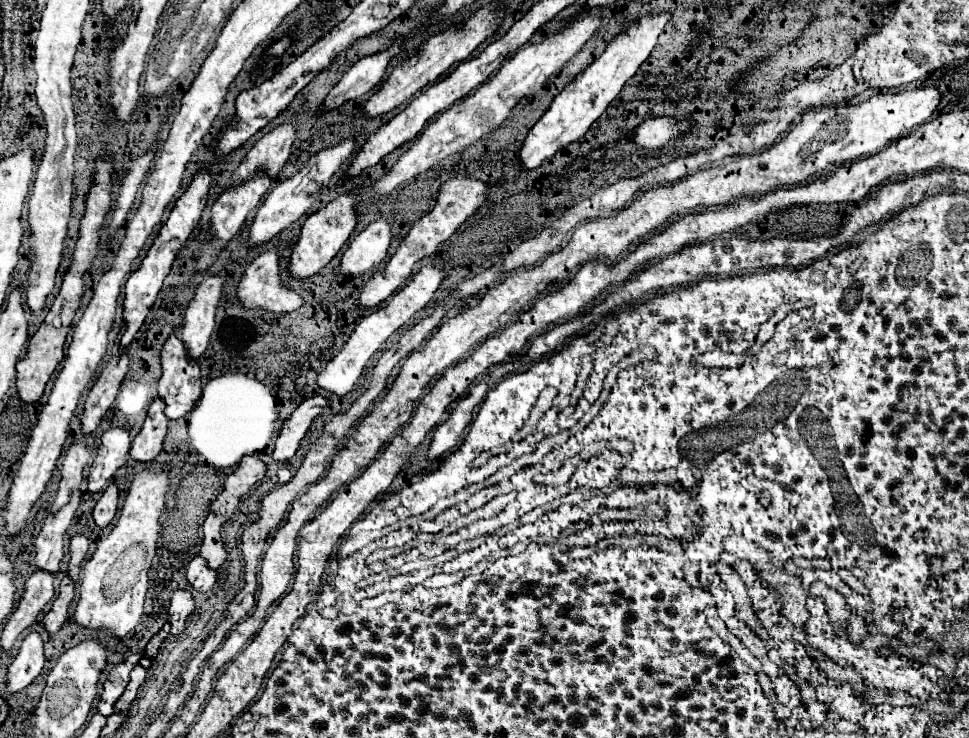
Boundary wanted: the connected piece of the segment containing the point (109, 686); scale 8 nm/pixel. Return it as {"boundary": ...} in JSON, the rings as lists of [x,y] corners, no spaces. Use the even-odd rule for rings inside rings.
{"boundary":[[[132,654],[128,656],[122,664],[116,664],[110,672],[108,672],[108,678],[104,682],[104,692],[100,696],[100,702],[98,702],[98,712],[104,714],[104,716],[110,716],[114,712],[114,704],[118,702],[118,698],[122,696],[128,680],[130,680],[130,672],[132,668],[138,664],[138,660],[142,658],[144,654]]]}

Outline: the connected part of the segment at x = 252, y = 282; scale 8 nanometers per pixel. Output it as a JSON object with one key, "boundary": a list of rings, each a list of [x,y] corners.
{"boundary":[[[276,248],[252,260],[238,284],[238,298],[246,308],[258,306],[270,312],[292,312],[304,304],[302,296],[282,282]]]}

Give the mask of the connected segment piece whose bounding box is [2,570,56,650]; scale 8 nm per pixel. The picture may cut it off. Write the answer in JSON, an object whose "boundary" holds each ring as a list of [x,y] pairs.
{"boundary":[[[38,570],[28,578],[28,582],[24,584],[22,598],[18,600],[12,616],[4,626],[2,632],[4,650],[12,648],[16,636],[36,620],[36,616],[42,612],[46,602],[54,596],[54,580],[56,580],[56,572],[48,572],[48,570]]]}

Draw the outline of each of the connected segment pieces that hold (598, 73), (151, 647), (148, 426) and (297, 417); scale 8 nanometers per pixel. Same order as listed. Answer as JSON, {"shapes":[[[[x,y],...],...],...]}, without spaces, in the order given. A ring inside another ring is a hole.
{"shapes":[[[[656,14],[656,16],[646,16],[642,18],[636,26],[632,26],[628,32],[616,36],[616,40],[606,48],[606,52],[594,60],[592,66],[588,66],[580,76],[576,76],[550,104],[546,114],[536,122],[536,126],[530,130],[522,150],[520,158],[524,168],[532,170],[538,168],[546,158],[554,156],[560,148],[580,140],[590,124],[606,110],[606,106],[618,96],[622,86],[626,84],[628,78],[636,74],[640,64],[650,56],[652,48],[656,46],[658,34],[664,30],[666,22],[670,20],[670,14]]],[[[166,624],[166,626],[148,642],[148,646],[146,646],[146,656],[148,656],[148,658],[154,658],[154,656],[158,654],[158,648],[160,648],[162,640],[164,640],[168,634],[170,634],[170,624]]],[[[156,398],[150,404],[150,410],[140,434],[134,438],[130,456],[138,462],[152,462],[162,450],[166,428],[168,428],[168,418],[164,414],[164,400]]],[[[314,394],[310,398],[306,398],[294,412],[292,416],[282,424],[280,434],[276,438],[276,448],[272,458],[278,462],[284,462],[288,458],[292,458],[302,442],[302,438],[306,436],[310,424],[314,422],[314,418],[320,414],[320,410],[324,410],[328,406],[328,400],[320,394]]]]}

